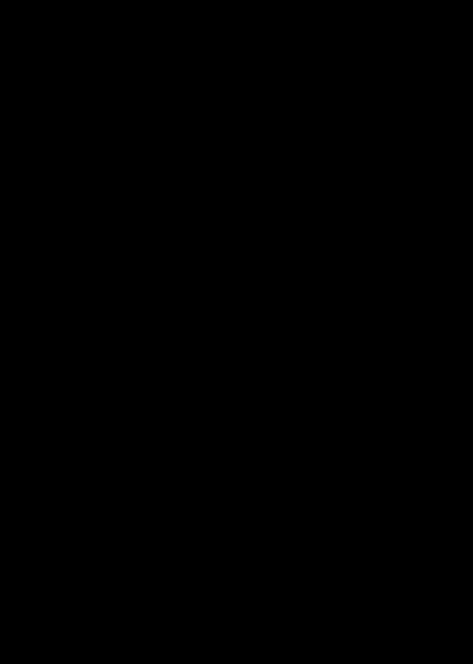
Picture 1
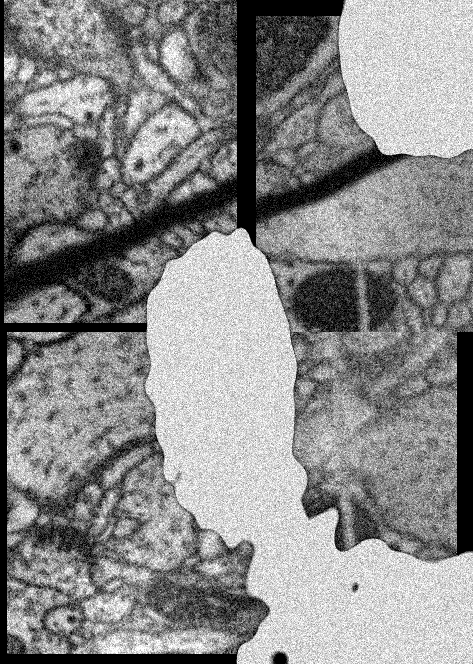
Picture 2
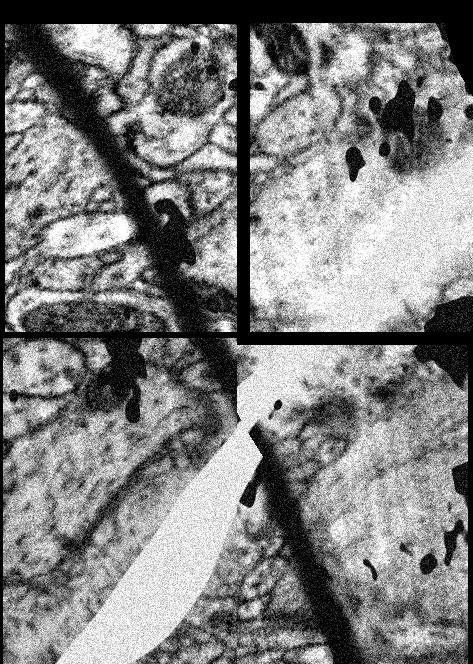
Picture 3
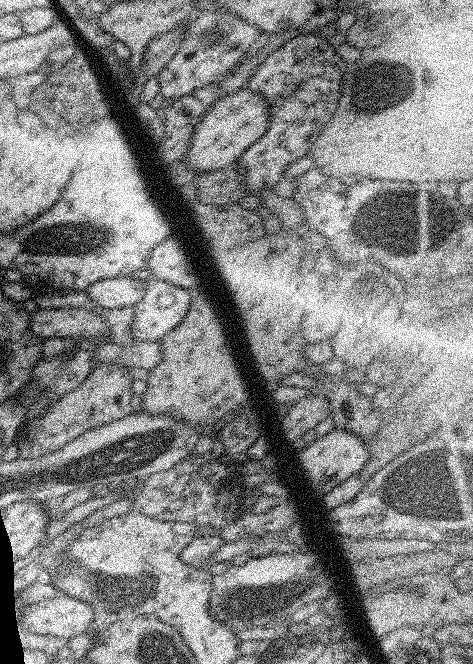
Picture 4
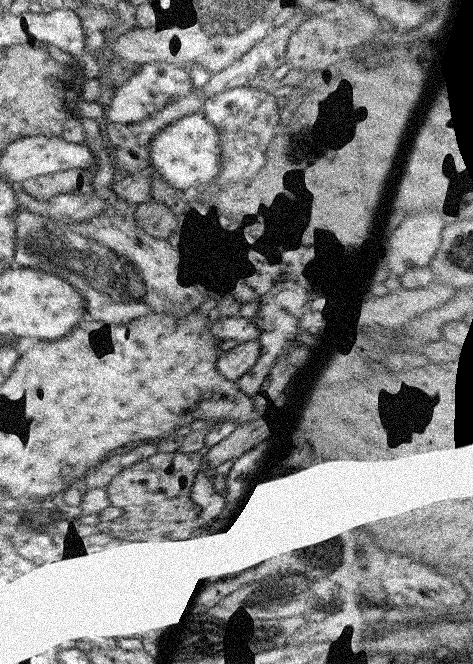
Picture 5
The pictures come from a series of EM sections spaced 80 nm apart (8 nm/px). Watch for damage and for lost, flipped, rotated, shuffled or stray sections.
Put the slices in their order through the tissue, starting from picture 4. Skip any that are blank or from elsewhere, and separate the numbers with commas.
4, 2, 5, 3

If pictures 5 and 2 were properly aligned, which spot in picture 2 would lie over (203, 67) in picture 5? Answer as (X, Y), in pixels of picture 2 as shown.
(207, 116)

